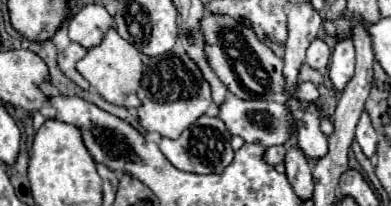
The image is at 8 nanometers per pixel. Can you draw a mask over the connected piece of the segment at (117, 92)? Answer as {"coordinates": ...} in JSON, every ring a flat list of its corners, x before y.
{"coordinates":[[110,28,98,46,88,48,86,56,76,64,76,68,90,82,90,86,94,86,98,90,98,94,106,102,116,104,116,106,124,106,124,108,138,108,140,106,140,100,136,96,138,86,140,86,140,78,142,78,140,52,130,42,120,38,116,28]]}

